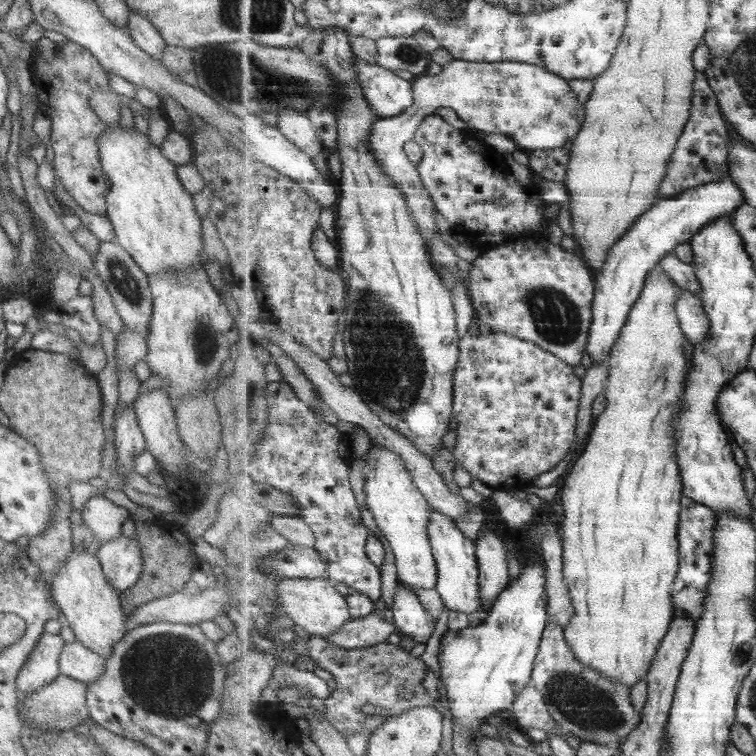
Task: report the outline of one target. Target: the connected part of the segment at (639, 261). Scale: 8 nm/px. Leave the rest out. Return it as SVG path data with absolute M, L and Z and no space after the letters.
M732 175L717 182L707 182L703 186L686 190L677 197L661 198L633 227L614 245L605 267L596 279L596 298L593 302L593 322L587 351L593 363L607 363L611 352L628 323L629 313L645 288L645 281L653 268L657 268L663 258L676 250L677 246L690 243L709 222L716 218L733 214L744 202L744 191L737 186Z

